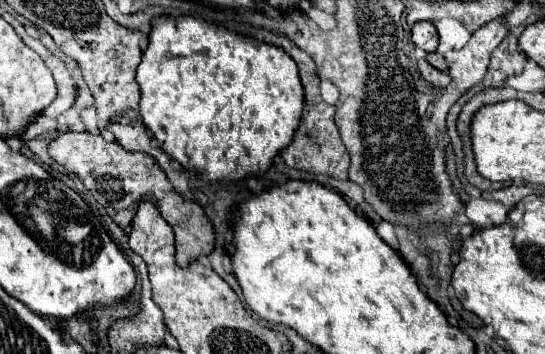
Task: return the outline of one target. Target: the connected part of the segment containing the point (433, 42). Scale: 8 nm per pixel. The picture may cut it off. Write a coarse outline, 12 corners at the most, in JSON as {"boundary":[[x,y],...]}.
{"boundary":[[431,21],[411,29],[413,43],[423,51],[437,51],[439,33]]}

